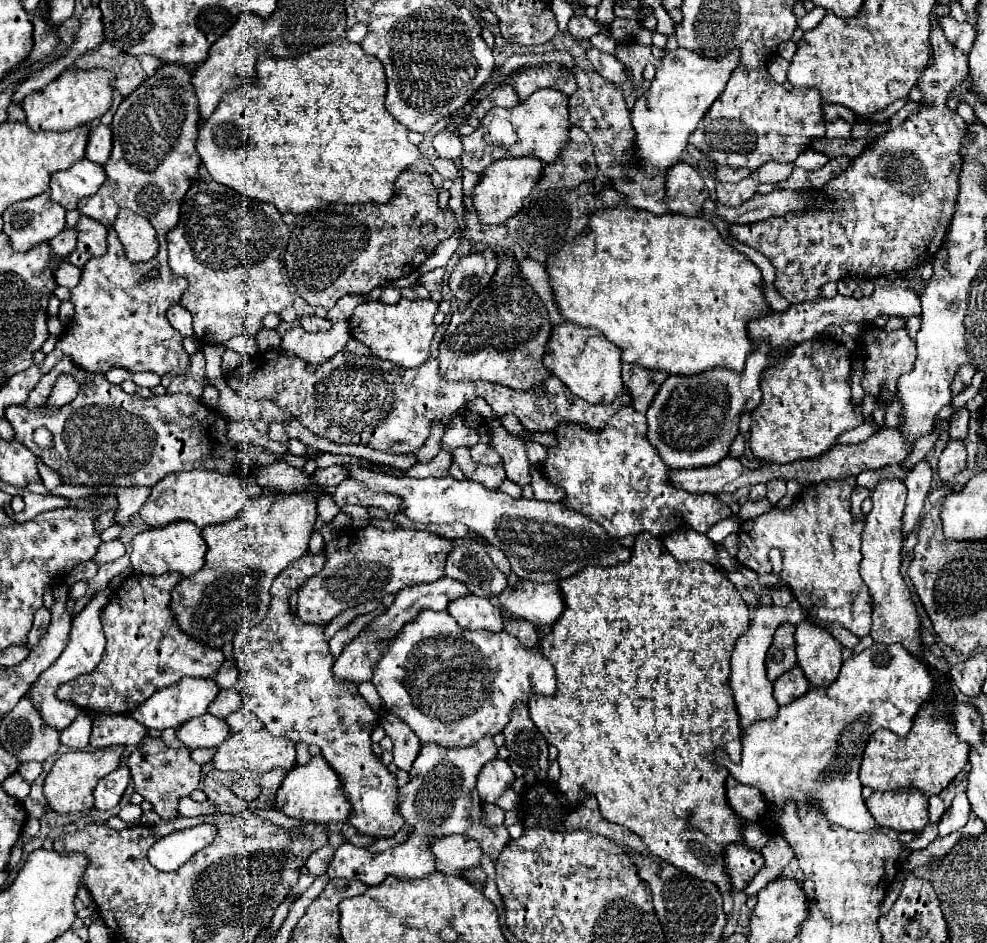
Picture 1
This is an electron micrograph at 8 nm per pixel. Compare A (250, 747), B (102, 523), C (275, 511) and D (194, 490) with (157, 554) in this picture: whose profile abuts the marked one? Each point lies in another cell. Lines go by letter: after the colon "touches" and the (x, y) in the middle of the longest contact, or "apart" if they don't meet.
A: apart
B: apart
C: touches (204, 556)
D: touches (177, 521)

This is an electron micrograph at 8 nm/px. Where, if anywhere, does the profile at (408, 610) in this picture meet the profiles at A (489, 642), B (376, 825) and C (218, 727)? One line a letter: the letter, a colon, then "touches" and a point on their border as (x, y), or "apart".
A: touches (400, 630)
B: touches (340, 680)
C: apart

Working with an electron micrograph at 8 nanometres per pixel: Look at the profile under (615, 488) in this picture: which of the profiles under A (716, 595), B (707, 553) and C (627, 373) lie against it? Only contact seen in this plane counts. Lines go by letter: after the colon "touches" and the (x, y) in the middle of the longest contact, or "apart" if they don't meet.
A: touches (650, 535)
B: touches (683, 530)
C: touches (636, 410)

